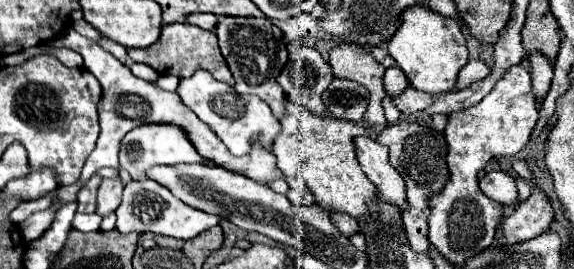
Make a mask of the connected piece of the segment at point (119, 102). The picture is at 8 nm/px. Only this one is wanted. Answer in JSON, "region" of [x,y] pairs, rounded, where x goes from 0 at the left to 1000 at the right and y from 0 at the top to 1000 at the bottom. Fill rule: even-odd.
{"region":[[[115,108],[111,123],[101,123],[94,130],[91,145],[84,145],[77,160],[77,175],[118,175],[125,190],[136,190],[143,212],[146,212],[146,249],[157,257],[157,271],[174,301],[178,316],[178,368],[171,383],[171,442],[174,442],[174,502],[171,502],[171,524],[167,524],[167,546],[164,561],[157,569],[150,613],[146,613],[146,636],[143,636],[143,665],[136,680],[129,680],[125,695],[105,695],[98,710],[98,740],[101,755],[91,755],[84,777],[77,784],[63,784],[56,792],[42,829],[35,829],[35,866],[45,896],[59,896],[66,888],[94,822],[94,799],[98,784],[115,762],[115,755],[129,755],[132,747],[132,717],[136,703],[178,621],[202,621],[206,613],[206,539],[209,539],[209,509],[216,494],[223,494],[226,480],[233,480],[237,465],[247,465],[247,457],[289,457],[289,465],[307,465],[314,480],[321,480],[324,509],[331,517],[331,532],[338,539],[338,554],[345,561],[345,576],[352,576],[355,591],[376,606],[380,621],[394,628],[394,636],[404,636],[404,643],[415,643],[415,651],[425,651],[432,665],[443,665],[446,680],[474,680],[477,665],[498,665],[505,688],[512,680],[512,665],[498,658],[491,636],[484,636],[481,606],[477,606],[477,576],[470,561],[463,561],[449,524],[439,532],[439,554],[432,576],[425,584],[408,584],[401,576],[401,561],[394,554],[394,539],[373,502],[373,494],[359,494],[359,472],[355,457],[348,457],[341,442],[341,428],[328,420],[324,398],[314,390],[314,368],[307,368],[307,346],[293,346],[279,323],[272,323],[272,309],[258,309],[258,301],[247,301],[240,294],[237,279],[230,279],[230,264],[209,234],[202,212],[195,212],[188,190],[181,190],[167,152],[139,130],[132,108]]]}

